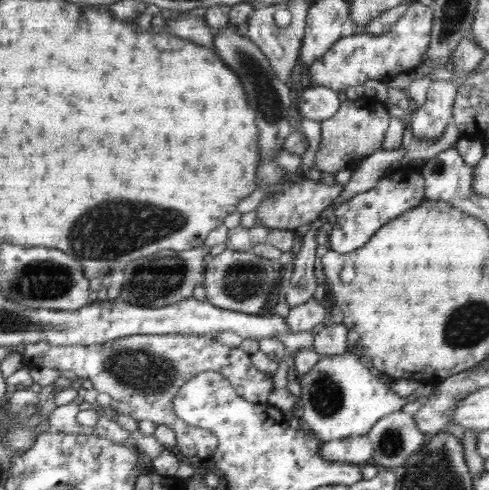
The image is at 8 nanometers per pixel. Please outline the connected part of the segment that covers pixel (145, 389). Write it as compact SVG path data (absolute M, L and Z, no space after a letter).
M186 334L133 335L91 346L54 346L46 342L30 343L22 354L29 368L73 371L76 377L92 381L93 388L112 397L109 404L114 414L134 415L137 421L151 420L173 428L179 455L187 461L191 456L212 458L218 448L218 437L204 428L182 425L173 409L178 391L194 376L217 371L234 387L235 392L254 404L268 403L274 389L273 376L252 365L251 355L240 347L228 347L208 336Z

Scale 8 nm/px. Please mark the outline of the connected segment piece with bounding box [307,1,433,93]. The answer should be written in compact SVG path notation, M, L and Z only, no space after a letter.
M416 1L408 4L406 13L390 26L388 32L381 35L364 33L340 37L328 52L309 66L307 81L326 86L338 93L350 86L363 85L366 80L388 81L396 75L411 73L418 68L422 56L428 50L432 20L431 7Z

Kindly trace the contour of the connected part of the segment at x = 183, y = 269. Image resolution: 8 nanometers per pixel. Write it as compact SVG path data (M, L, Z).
M204 245L185 251L158 251L153 255L142 257L125 264L125 278L118 298L120 301L146 308L162 308L186 298L194 298L192 294L196 284L203 284L205 279L204 256L210 248Z

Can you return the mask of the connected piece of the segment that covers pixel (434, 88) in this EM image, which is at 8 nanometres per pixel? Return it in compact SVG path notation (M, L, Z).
M436 78L431 81L427 90L426 102L411 114L411 129L416 138L425 141L441 136L446 125L452 121L453 108L456 96L458 95L459 85L456 81L452 81L452 79L440 80Z

